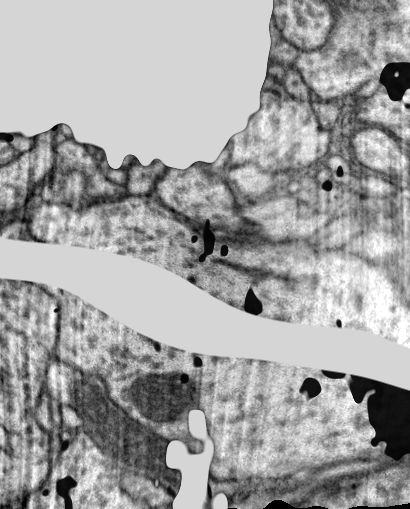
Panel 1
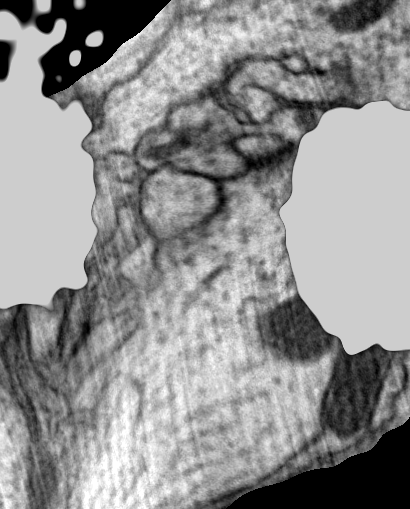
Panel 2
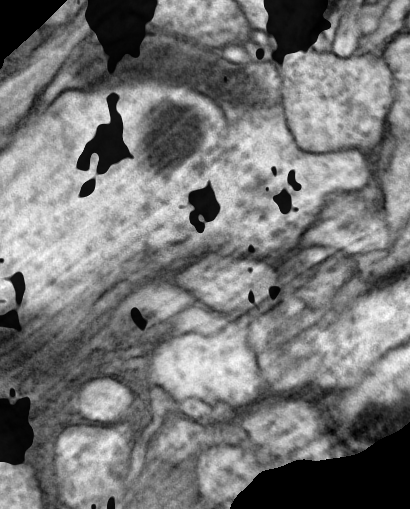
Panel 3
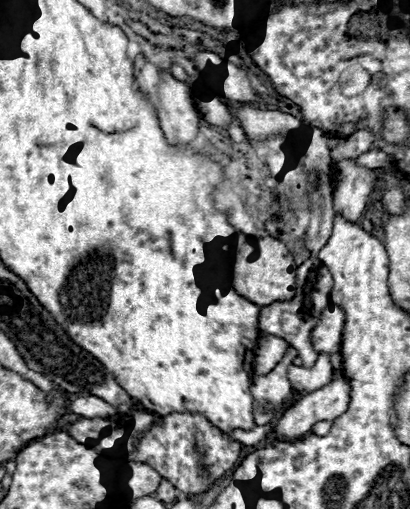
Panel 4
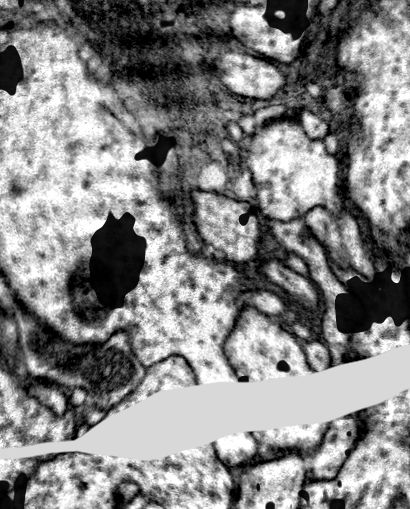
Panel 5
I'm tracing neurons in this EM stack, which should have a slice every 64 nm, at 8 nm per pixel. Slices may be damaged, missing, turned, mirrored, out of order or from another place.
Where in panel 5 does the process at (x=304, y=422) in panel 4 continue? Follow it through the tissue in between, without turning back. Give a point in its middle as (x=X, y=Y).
(x=270, y=495)

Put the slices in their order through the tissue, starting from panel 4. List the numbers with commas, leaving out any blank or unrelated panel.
4, 2, 1, 3, 5

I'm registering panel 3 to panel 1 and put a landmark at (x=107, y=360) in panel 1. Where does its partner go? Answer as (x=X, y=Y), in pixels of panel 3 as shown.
(x=234, y=136)

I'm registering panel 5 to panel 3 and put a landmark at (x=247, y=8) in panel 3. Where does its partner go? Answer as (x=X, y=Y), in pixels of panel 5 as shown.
(x=54, y=461)

